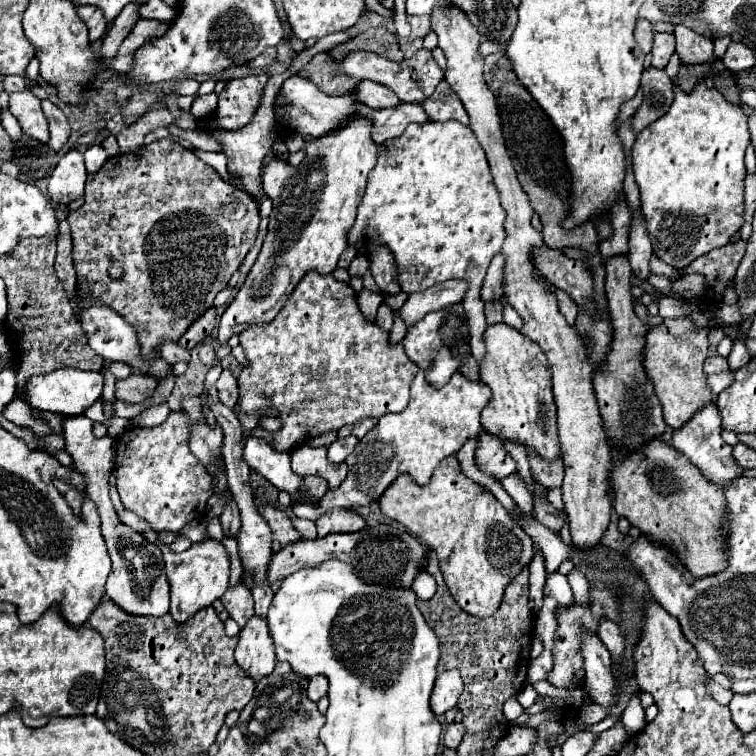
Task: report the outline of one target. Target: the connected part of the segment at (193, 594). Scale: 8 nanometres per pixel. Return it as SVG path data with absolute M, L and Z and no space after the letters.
M203 539L201 543L193 543L183 553L173 553L165 545L161 545L163 559L165 559L165 573L171 585L171 615L175 621L183 623L187 621L195 611L211 605L215 599L223 595L223 591L229 587L229 569L231 561L227 555L227 549L223 543L215 539Z

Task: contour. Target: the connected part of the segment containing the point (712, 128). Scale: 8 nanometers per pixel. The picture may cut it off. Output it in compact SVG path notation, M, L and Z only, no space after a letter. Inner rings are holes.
M703 81L691 93L673 87L673 103L669 111L655 123L645 127L631 149L633 173L641 191L641 209L647 219L653 253L675 269L687 267L695 257L723 247L741 229L743 223L743 179L745 149L749 145L747 115L741 105L729 103L717 89L709 89Z

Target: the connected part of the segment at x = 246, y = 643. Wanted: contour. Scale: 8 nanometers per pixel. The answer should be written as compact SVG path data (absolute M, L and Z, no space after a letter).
M253 615L239 633L239 645L235 649L235 661L255 681L269 675L275 667L273 639L269 633L267 619Z

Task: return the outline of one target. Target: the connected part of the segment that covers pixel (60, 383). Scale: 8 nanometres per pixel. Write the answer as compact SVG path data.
M55 369L47 375L35 375L27 381L27 395L25 399L41 411L51 413L63 413L67 417L71 415L83 415L87 407L91 407L103 391L103 375L99 371L81 371L81 369Z

